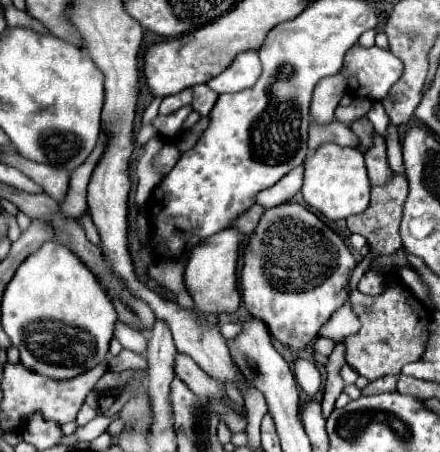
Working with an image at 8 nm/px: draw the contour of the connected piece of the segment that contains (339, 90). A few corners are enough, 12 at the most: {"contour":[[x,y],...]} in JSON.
{"contour":[[341,74],[323,78],[311,102],[315,124],[335,120],[347,94]]}

